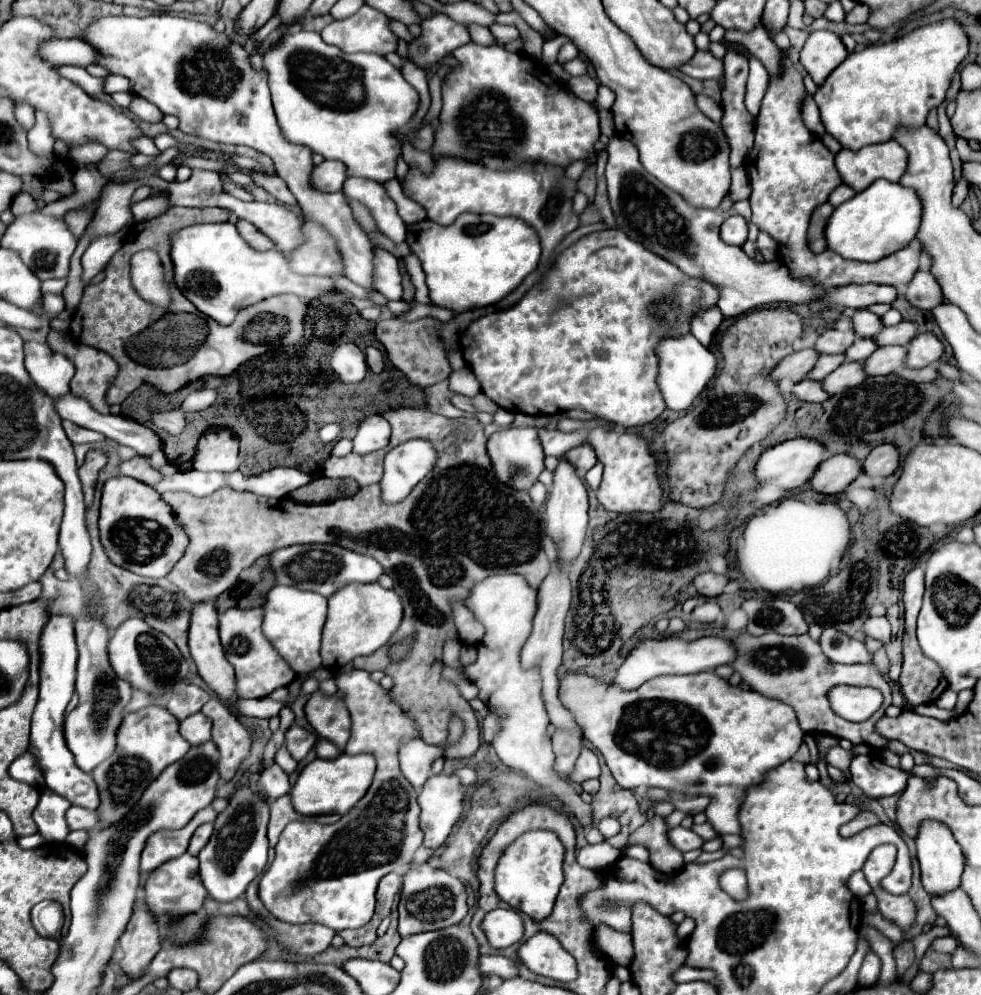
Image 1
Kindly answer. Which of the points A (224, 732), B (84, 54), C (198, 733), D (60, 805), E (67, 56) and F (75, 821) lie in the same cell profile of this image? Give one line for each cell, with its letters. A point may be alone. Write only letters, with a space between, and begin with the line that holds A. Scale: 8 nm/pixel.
A
B E
C
D
F

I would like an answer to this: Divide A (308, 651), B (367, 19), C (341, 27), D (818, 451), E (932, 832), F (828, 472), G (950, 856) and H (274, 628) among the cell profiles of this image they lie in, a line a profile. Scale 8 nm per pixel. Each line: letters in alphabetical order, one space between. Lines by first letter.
A H
B C
D
E G
F

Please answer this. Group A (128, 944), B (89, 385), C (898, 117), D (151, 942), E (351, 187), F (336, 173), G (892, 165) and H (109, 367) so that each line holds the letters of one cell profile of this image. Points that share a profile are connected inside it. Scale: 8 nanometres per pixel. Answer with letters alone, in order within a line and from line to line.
A D
B H
C
E
F
G

